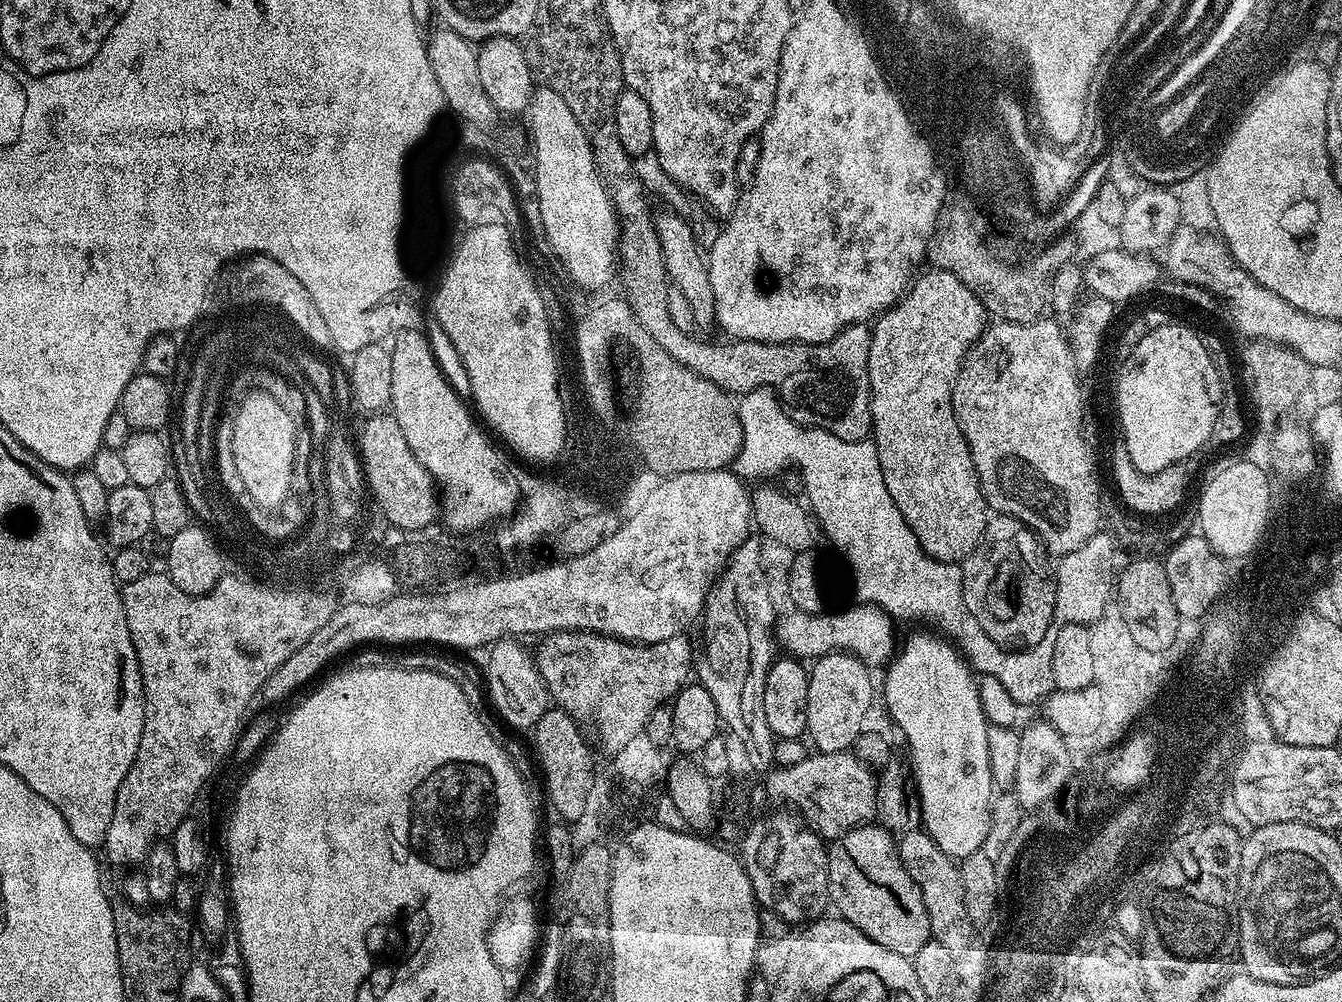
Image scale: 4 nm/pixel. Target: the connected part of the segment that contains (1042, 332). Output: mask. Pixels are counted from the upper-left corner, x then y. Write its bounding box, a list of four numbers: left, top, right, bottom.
[952,317,1096,556]

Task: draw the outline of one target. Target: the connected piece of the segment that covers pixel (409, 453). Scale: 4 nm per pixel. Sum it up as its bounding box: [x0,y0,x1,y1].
[358,414,438,534]

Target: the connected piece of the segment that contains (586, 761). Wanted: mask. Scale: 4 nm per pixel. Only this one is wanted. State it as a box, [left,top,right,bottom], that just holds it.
[530,706,598,822]

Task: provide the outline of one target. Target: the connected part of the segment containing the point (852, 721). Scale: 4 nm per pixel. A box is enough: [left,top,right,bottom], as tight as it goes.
[806,652,872,752]

